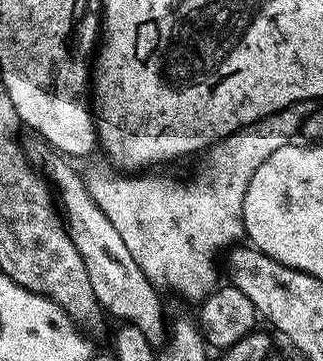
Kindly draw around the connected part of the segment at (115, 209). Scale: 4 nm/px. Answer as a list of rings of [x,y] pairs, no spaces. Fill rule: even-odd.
[[[296,102],[293,106],[280,112],[272,112],[256,120],[251,126],[244,126],[222,141],[214,143],[201,155],[202,163],[199,164],[198,171],[187,182],[177,182],[174,178],[123,176],[116,172],[105,157],[97,153],[86,155],[77,163],[76,169],[82,175],[92,200],[96,200],[100,212],[104,212],[104,216],[112,220],[112,228],[120,232],[120,240],[124,240],[128,252],[132,252],[132,260],[136,260],[144,276],[148,276],[148,280],[158,288],[162,288],[167,282],[176,293],[183,294],[184,297],[191,298],[194,304],[198,304],[219,285],[218,270],[214,267],[218,253],[243,241],[246,232],[242,223],[244,196],[250,191],[256,168],[260,168],[260,164],[264,164],[264,160],[268,160],[272,152],[280,152],[280,148],[291,145],[299,137],[302,121],[307,113],[307,103]]]

